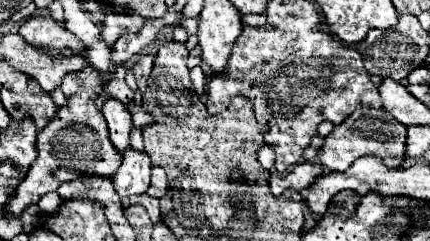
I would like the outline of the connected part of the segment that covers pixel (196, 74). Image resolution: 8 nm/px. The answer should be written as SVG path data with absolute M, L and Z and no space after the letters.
M200 66L190 69L190 77L193 84L194 92L201 96L204 93L205 77L203 70Z

